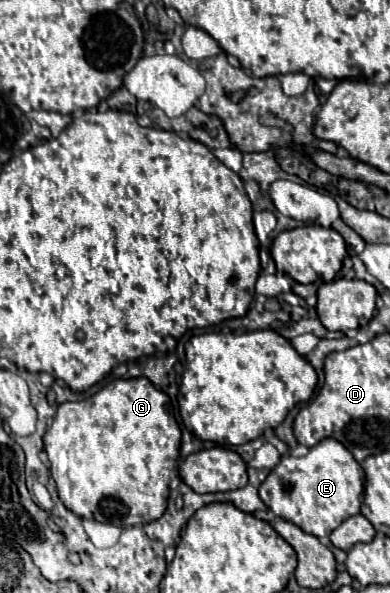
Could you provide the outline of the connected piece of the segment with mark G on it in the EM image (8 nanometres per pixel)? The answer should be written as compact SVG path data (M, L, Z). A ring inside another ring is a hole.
M147 377L115 379L93 397L61 403L43 437L43 443L63 505L79 517L117 527L151 523L159 519L167 507L169 481L177 469L181 445L181 429L169 407L169 397L155 389Z

